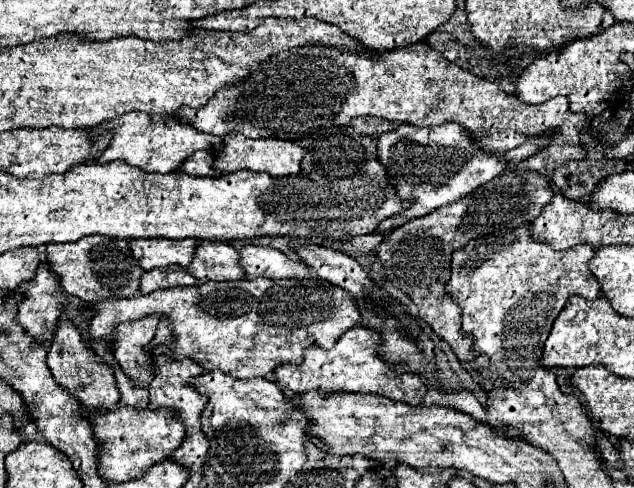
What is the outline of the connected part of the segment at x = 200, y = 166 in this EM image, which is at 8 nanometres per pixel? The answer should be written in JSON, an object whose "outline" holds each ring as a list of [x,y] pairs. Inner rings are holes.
{"outline":[[[194,152],[182,166],[180,170],[190,174],[190,176],[218,176],[218,172],[214,172],[212,168],[214,158],[208,152]]]}

